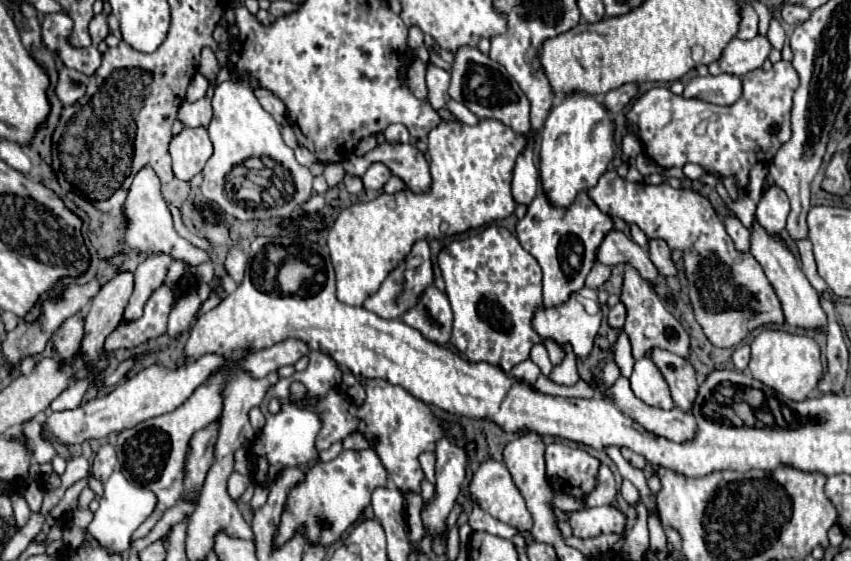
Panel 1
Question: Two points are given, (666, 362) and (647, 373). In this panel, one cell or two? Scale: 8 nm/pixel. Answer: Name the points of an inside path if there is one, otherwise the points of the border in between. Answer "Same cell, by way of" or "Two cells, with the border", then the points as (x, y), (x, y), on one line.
Two cells, with the border (648, 355), (650, 360), (657, 366), (658, 372), (661, 372), (661, 375), (665, 378), (676, 406)

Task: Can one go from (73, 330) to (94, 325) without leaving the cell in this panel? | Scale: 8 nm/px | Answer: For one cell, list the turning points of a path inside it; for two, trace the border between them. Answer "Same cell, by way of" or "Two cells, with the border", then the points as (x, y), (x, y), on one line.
Two cells, with the border (75, 363), (77, 357), (80, 357), (81, 343), (84, 339), (83, 315)

